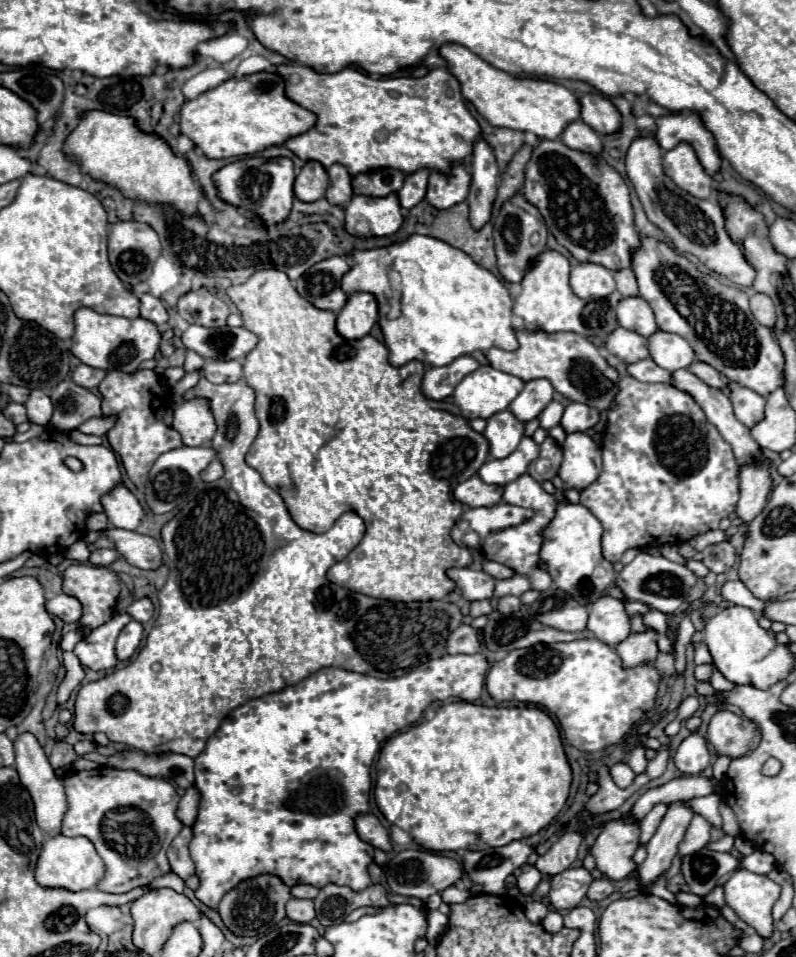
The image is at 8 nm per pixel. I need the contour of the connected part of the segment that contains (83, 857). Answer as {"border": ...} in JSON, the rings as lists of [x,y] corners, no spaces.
{"border":[[[53,837],[47,839],[43,845],[43,853],[39,855],[37,861],[37,871],[35,871],[35,881],[41,887],[53,887],[53,889],[67,889],[67,891],[85,891],[85,889],[95,889],[97,883],[105,875],[105,865],[101,857],[97,855],[95,847],[91,841],[85,837]]]}

